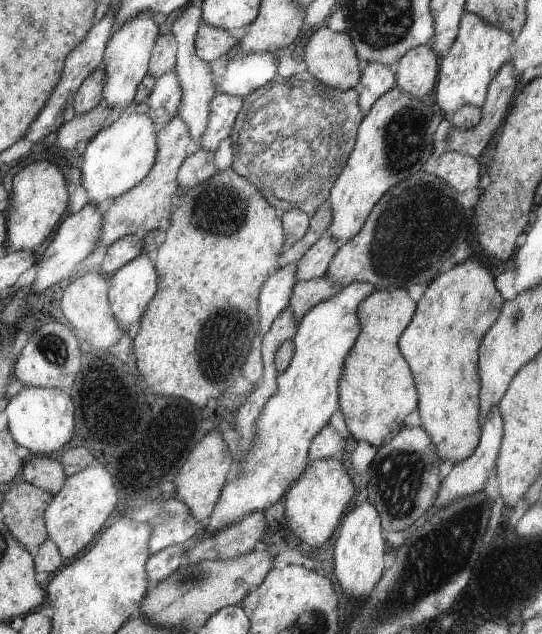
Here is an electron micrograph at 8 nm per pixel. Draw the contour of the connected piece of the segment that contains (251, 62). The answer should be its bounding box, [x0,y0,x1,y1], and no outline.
[214,49,278,96]

